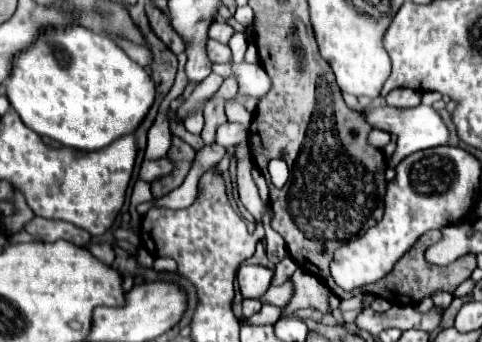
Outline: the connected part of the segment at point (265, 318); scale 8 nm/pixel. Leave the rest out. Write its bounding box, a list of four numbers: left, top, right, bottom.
[242,304,282,326]

